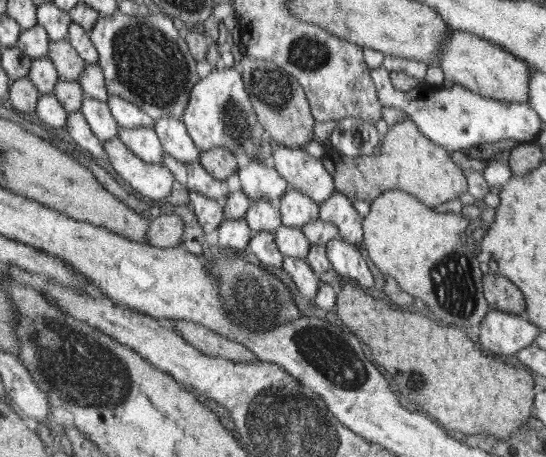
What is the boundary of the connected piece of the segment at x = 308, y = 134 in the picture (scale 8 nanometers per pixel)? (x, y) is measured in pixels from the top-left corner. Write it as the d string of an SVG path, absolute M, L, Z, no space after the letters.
M254 70L250 86L247 86L250 99L259 123L271 133L275 144L303 147L314 138L315 117L311 112L306 90L299 79L286 70Z

